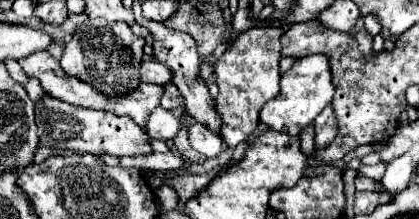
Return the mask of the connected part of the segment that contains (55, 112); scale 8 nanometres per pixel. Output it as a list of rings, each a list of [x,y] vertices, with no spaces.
[[[49,94],[35,104],[35,122],[39,144],[63,152],[89,152],[89,154],[111,154],[111,156],[143,156],[151,152],[149,136],[127,116],[117,116],[113,112],[91,110],[83,106],[73,106],[61,102]]]

